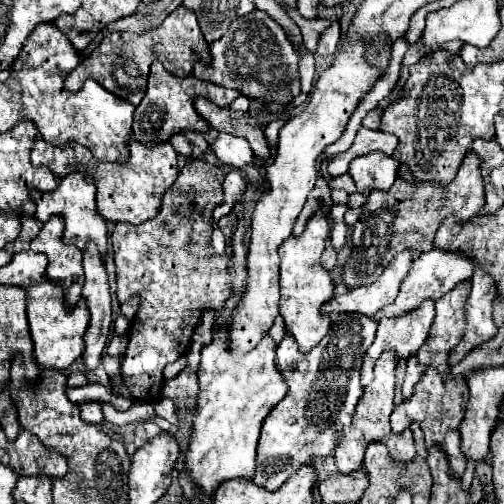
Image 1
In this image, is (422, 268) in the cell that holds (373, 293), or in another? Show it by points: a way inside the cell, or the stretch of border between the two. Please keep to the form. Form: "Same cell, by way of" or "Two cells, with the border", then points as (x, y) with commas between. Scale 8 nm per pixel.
Two cells, with the border (373, 318), (376, 312), (382, 311), (382, 308), (394, 303), (394, 300), (398, 297), (402, 282), (414, 263), (416, 255)

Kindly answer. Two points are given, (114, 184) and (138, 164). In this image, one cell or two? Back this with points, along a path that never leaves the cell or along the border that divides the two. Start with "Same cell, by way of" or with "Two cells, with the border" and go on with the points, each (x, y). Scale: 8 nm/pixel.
Same cell, by way of (124, 187), (129, 172)

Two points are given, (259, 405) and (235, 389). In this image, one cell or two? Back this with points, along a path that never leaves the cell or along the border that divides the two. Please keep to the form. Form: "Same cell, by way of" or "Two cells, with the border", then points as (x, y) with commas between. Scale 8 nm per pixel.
Same cell, by way of (248, 392)

